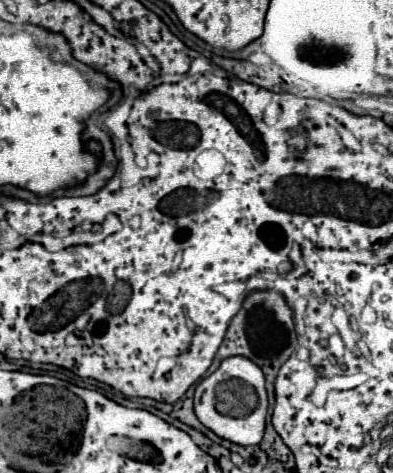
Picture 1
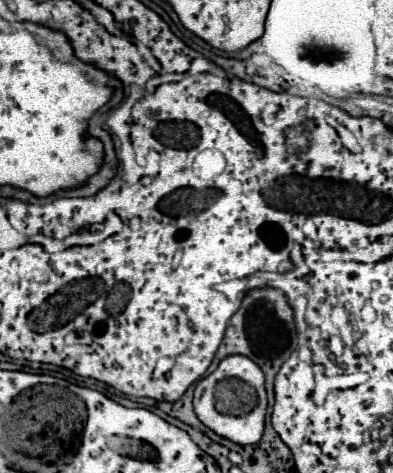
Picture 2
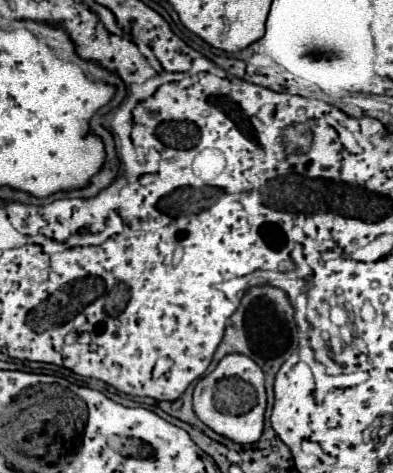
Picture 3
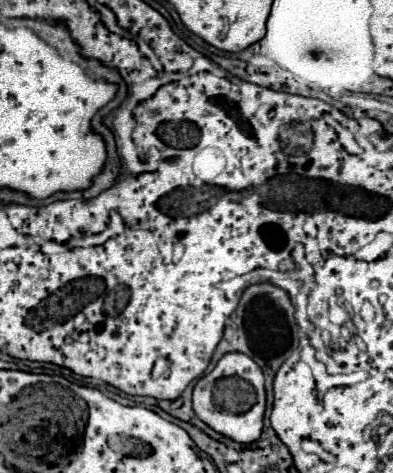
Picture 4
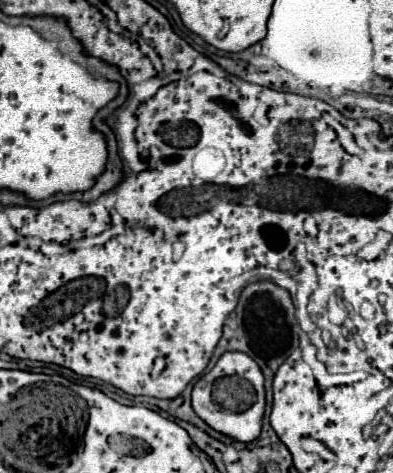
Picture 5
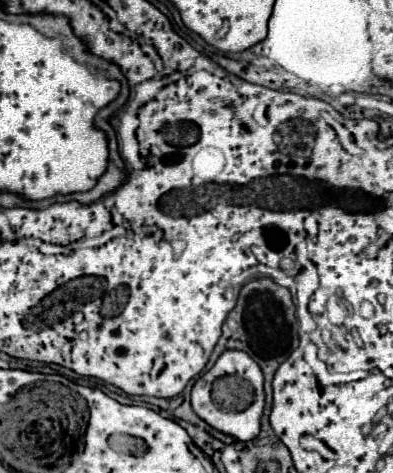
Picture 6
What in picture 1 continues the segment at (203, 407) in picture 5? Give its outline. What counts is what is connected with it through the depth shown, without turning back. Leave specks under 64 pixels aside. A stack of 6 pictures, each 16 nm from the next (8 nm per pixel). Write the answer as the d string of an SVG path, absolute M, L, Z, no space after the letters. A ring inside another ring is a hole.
M246 356L224 358L216 372L198 382L194 390L194 412L198 420L220 438L226 438L240 446L258 444L264 436L268 412L264 374Z

